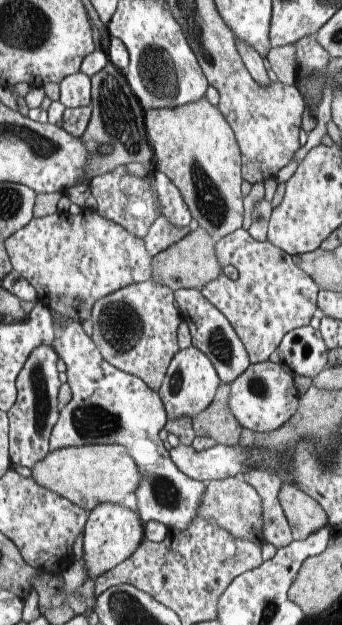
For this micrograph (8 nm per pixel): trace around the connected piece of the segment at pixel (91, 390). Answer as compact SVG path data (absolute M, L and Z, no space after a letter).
M51 310L51 322L53 323L54 341L50 346L66 365L64 376L68 386L72 389L72 400L64 406L59 423L51 432L50 450L100 444L116 444L118 447L124 448L125 452L139 466L139 472L143 474L143 480L135 491L137 512L142 518L142 522L144 524L149 521L160 522L169 529L186 531L196 520L207 490L207 482L196 481L185 476L171 460L171 454L168 454L168 450L164 448L165 442L158 438L160 428L164 428L164 424L169 420L162 397L160 397L160 391L151 389L140 378L112 367L106 362L95 346L95 342L84 332L78 321L62 317L56 311Z

